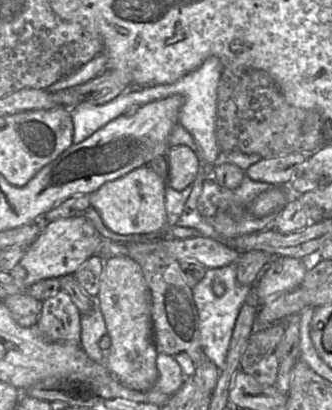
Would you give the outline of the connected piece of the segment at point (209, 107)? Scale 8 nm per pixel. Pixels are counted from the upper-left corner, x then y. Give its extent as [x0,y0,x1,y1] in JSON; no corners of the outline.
[128,56,222,183]

